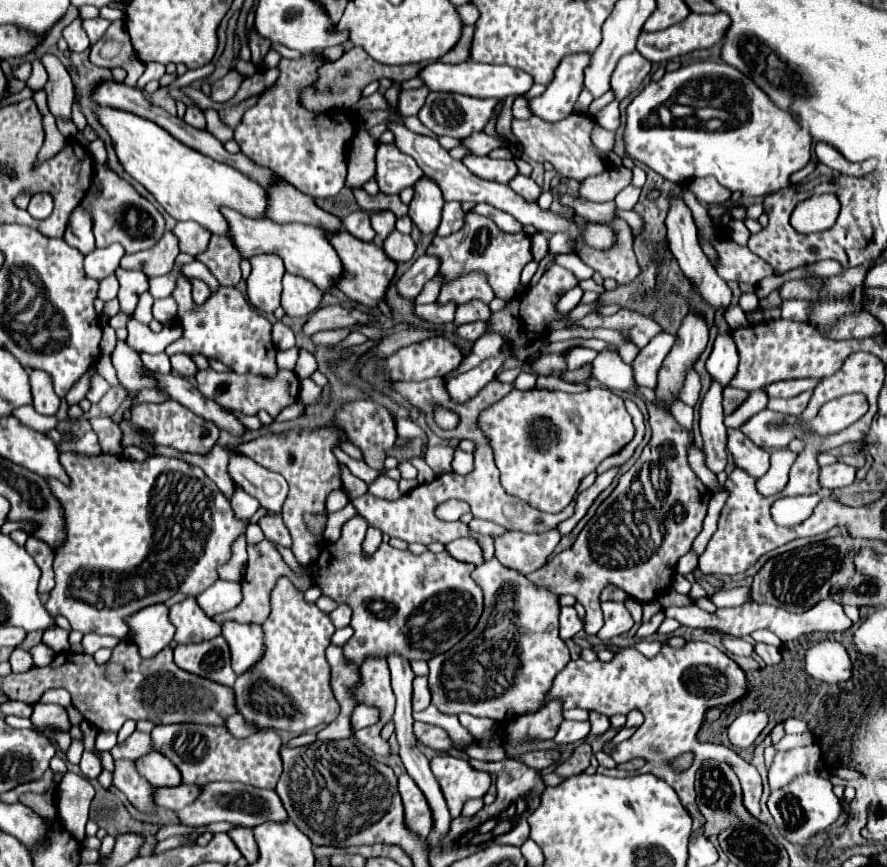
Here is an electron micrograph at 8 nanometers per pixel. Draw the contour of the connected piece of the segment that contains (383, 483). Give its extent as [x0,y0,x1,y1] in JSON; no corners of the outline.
[368,475,404,501]

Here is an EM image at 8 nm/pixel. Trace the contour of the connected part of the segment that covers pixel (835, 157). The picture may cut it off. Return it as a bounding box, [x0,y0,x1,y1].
[814,143,862,177]

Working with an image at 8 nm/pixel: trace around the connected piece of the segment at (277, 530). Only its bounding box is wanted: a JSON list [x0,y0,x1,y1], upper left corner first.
[258,515,292,547]

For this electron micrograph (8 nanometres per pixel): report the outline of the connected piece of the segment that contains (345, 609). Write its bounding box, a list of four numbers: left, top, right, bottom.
[330,603,352,629]

